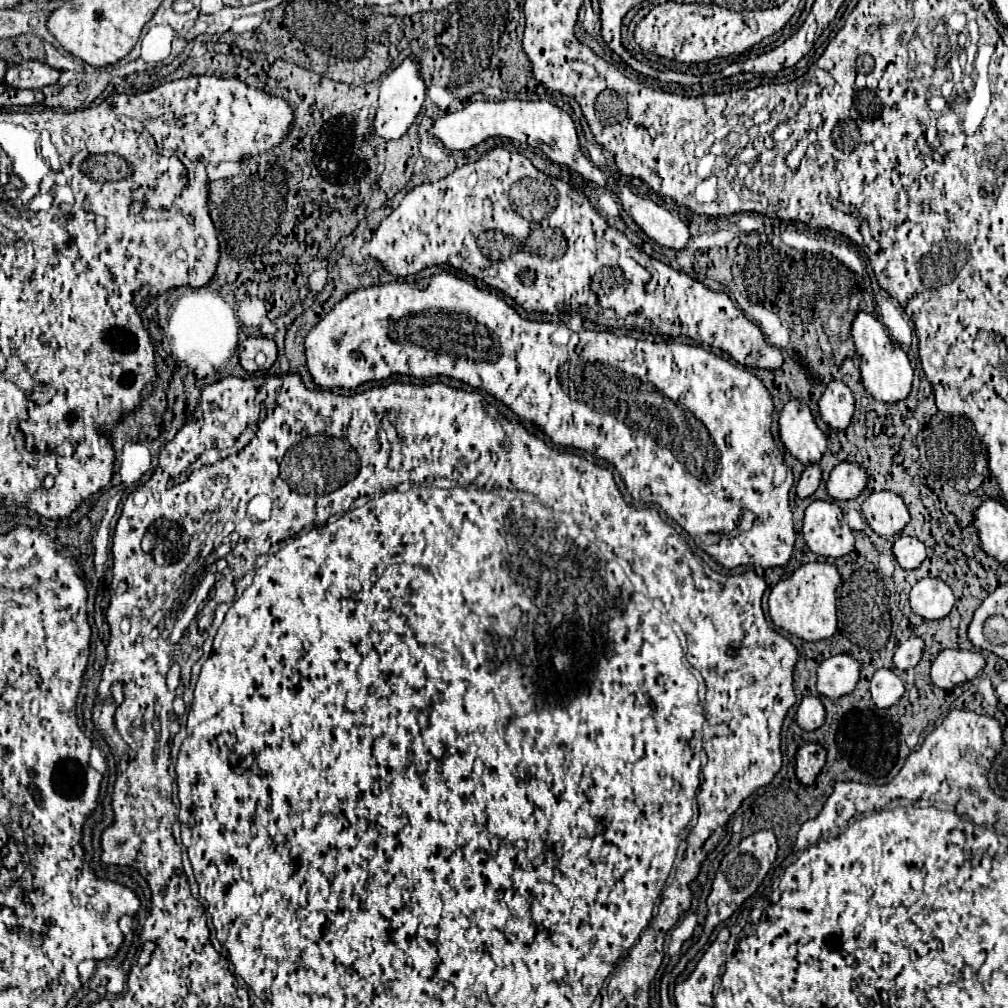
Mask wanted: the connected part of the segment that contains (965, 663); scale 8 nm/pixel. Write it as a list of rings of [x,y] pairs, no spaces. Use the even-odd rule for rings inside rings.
[[[942,650],[932,662],[930,680],[942,690],[952,690],[958,684],[972,680],[984,668],[984,664],[986,660],[980,652]]]

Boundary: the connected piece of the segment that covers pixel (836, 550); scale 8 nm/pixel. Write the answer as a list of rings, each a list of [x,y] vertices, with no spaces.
[[[814,500],[806,508],[804,542],[818,556],[840,558],[854,550],[854,536],[842,520],[842,510],[832,500]]]

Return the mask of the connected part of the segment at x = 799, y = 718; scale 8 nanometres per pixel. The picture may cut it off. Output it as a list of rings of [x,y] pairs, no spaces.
[[[804,696],[796,712],[796,722],[802,730],[816,730],[824,724],[824,716],[826,712],[822,702],[814,696]]]

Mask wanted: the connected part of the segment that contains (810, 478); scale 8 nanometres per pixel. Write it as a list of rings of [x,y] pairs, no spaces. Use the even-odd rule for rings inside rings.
[[[808,464],[806,470],[802,472],[800,480],[798,480],[796,494],[798,494],[800,498],[808,498],[808,496],[812,496],[812,494],[816,492],[820,480],[822,480],[822,470],[820,470],[820,466],[818,466],[818,464]]]

